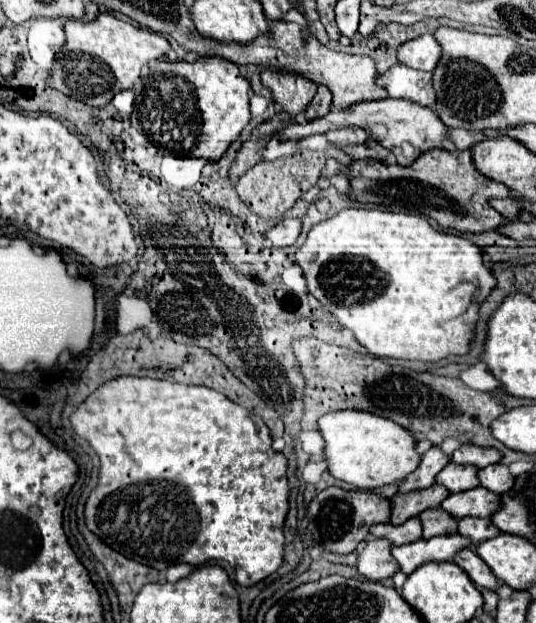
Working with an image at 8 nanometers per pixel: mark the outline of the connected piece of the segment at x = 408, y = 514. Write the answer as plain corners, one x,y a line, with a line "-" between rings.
433,484
423,490
413,490
407,494
395,494
391,498
391,524
399,526
409,518
419,516
423,510
439,508
447,496
447,488
439,484

